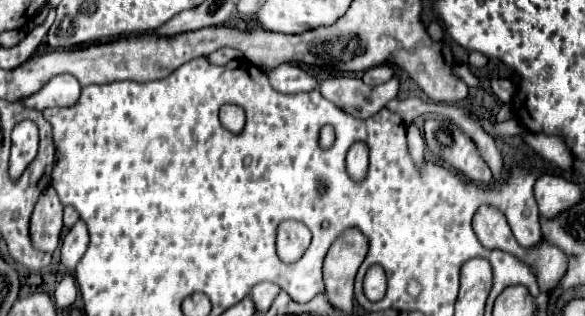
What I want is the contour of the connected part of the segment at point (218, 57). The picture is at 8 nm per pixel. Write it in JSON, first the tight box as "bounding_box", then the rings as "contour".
{"bounding_box":[207,49,241,65],"contour":[[[221,49],[221,51],[215,51],[215,53],[207,55],[209,63],[213,63],[213,65],[225,65],[231,59],[239,59],[239,57],[241,57],[241,53],[237,53],[235,49]]]}

